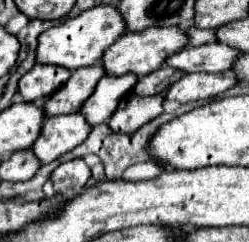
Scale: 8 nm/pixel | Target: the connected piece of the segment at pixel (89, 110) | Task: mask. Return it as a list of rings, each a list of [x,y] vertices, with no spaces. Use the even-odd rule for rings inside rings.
[[[104,76],[98,82],[94,94],[80,108],[80,114],[86,118],[86,122],[90,126],[108,122],[118,102],[132,90],[132,84],[136,84],[136,78],[138,76]]]

